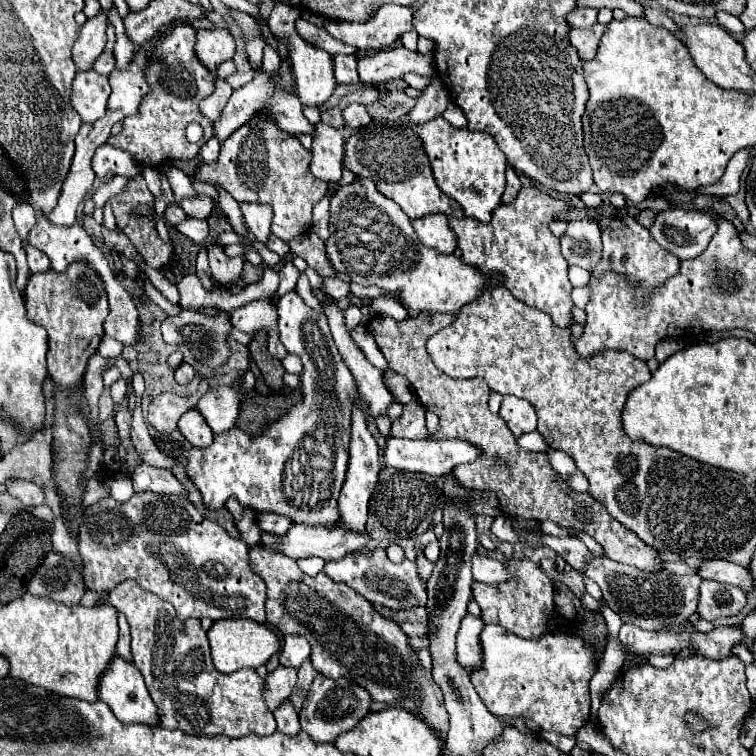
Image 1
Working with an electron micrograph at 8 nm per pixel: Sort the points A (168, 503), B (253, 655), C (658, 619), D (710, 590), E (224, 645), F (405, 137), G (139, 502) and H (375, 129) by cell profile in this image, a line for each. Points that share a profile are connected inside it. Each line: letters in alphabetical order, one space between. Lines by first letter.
A G
B E
C
D
F H

